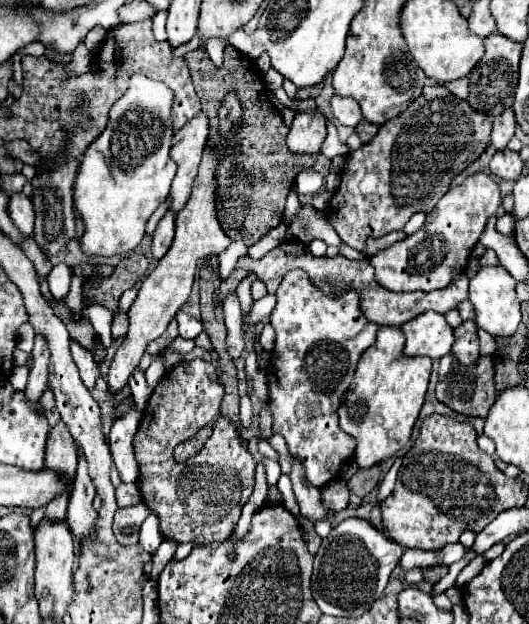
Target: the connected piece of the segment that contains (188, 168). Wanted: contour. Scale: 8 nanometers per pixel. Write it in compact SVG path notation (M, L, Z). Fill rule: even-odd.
M199 112L195 118L191 118L181 130L177 130L173 138L171 158L177 162L179 170L175 174L173 186L171 186L171 210L179 212L185 200L191 194L193 180L197 176L197 168L201 162L203 146L209 136L209 118L205 112Z

